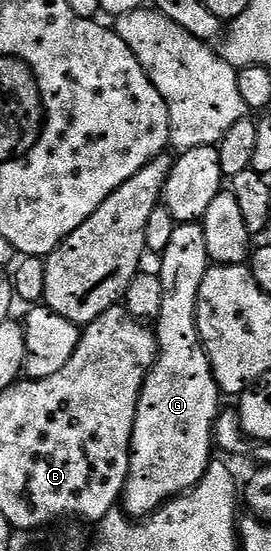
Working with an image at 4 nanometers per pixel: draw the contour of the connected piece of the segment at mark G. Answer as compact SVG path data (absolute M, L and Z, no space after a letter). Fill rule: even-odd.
M199 222L178 223L158 262L157 273L161 280L161 312L157 319L158 354L143 382L143 391L139 393L131 437L131 467L121 499L122 509L136 520L147 517L171 499L186 494L205 476L208 464L213 461L213 431L221 413L221 391L211 371L207 351L203 349L203 341L199 338L199 325L195 319L201 280L205 280L209 265L202 225Z

